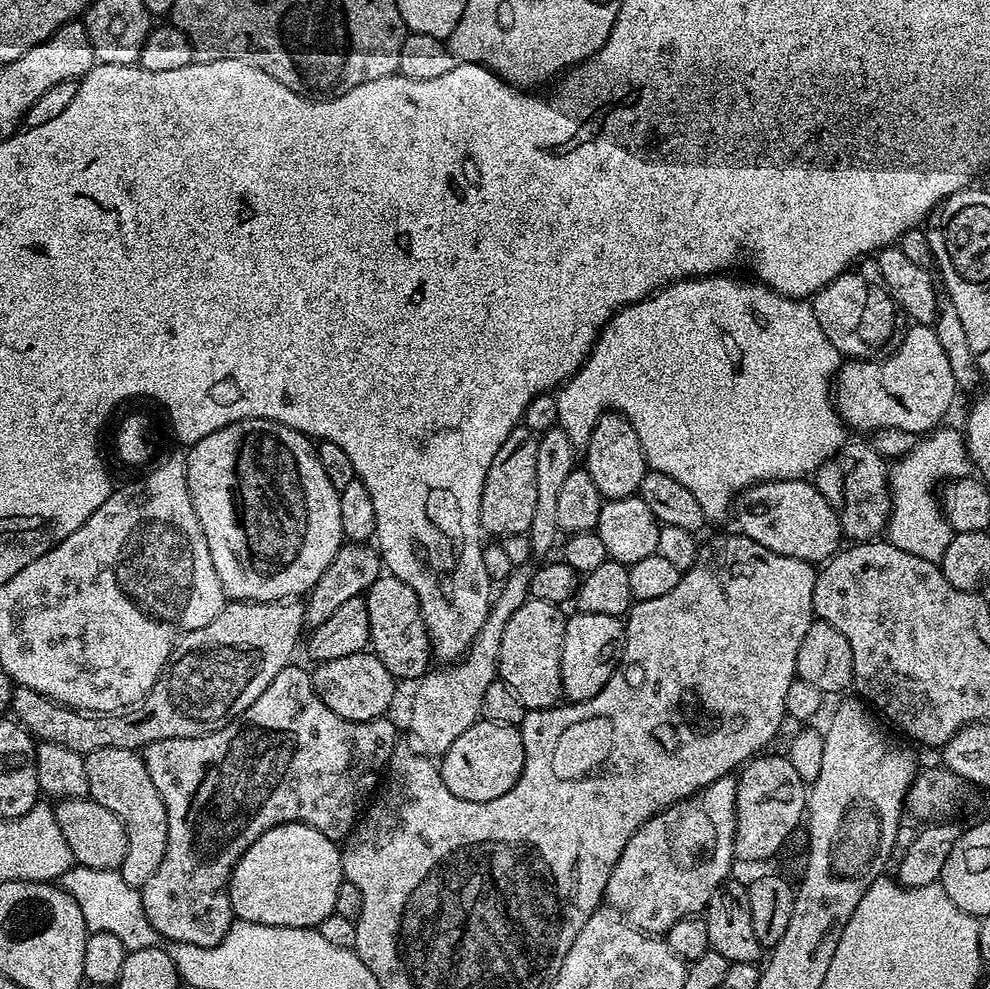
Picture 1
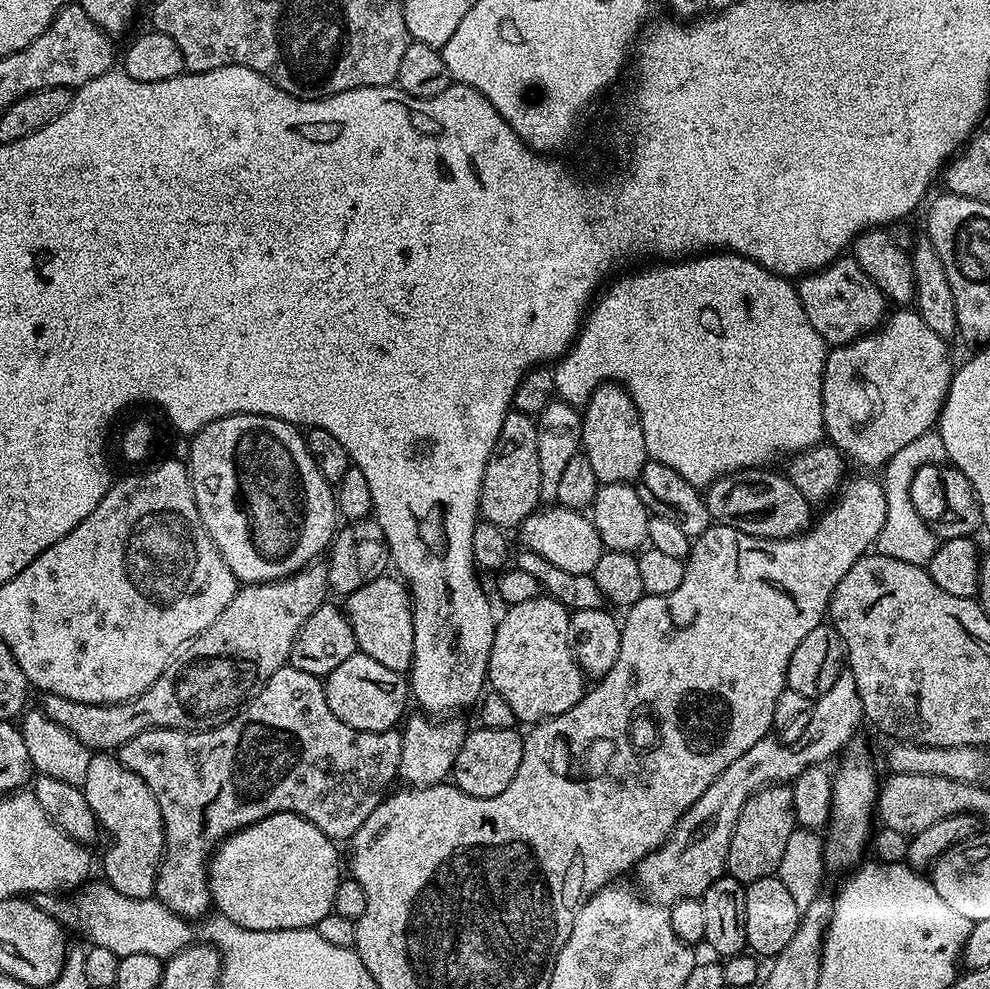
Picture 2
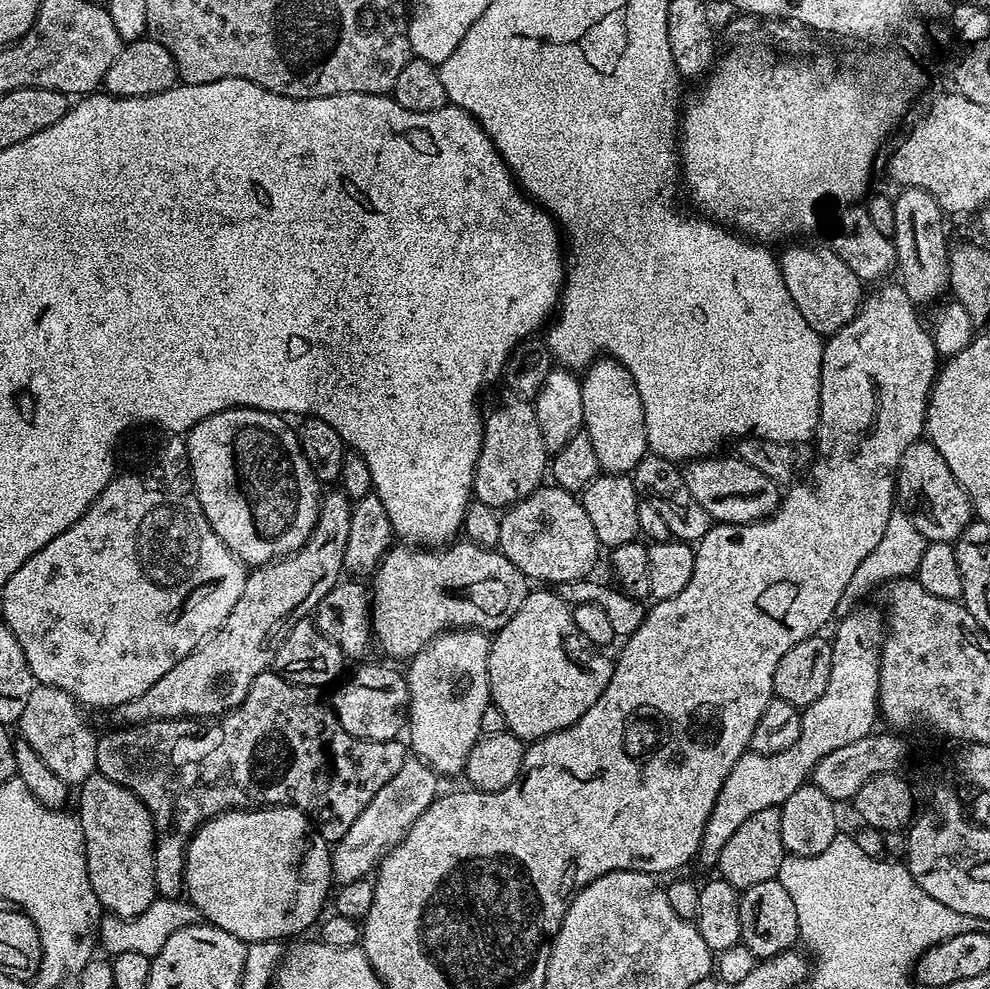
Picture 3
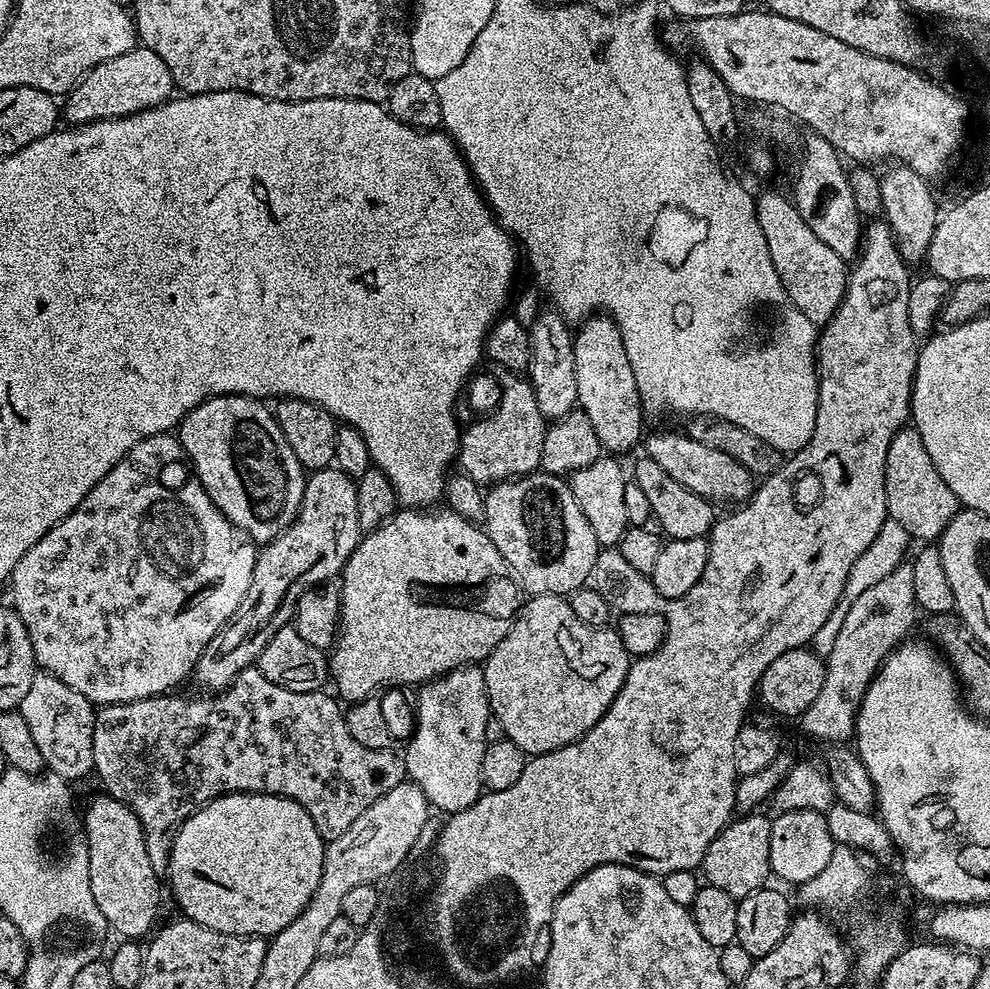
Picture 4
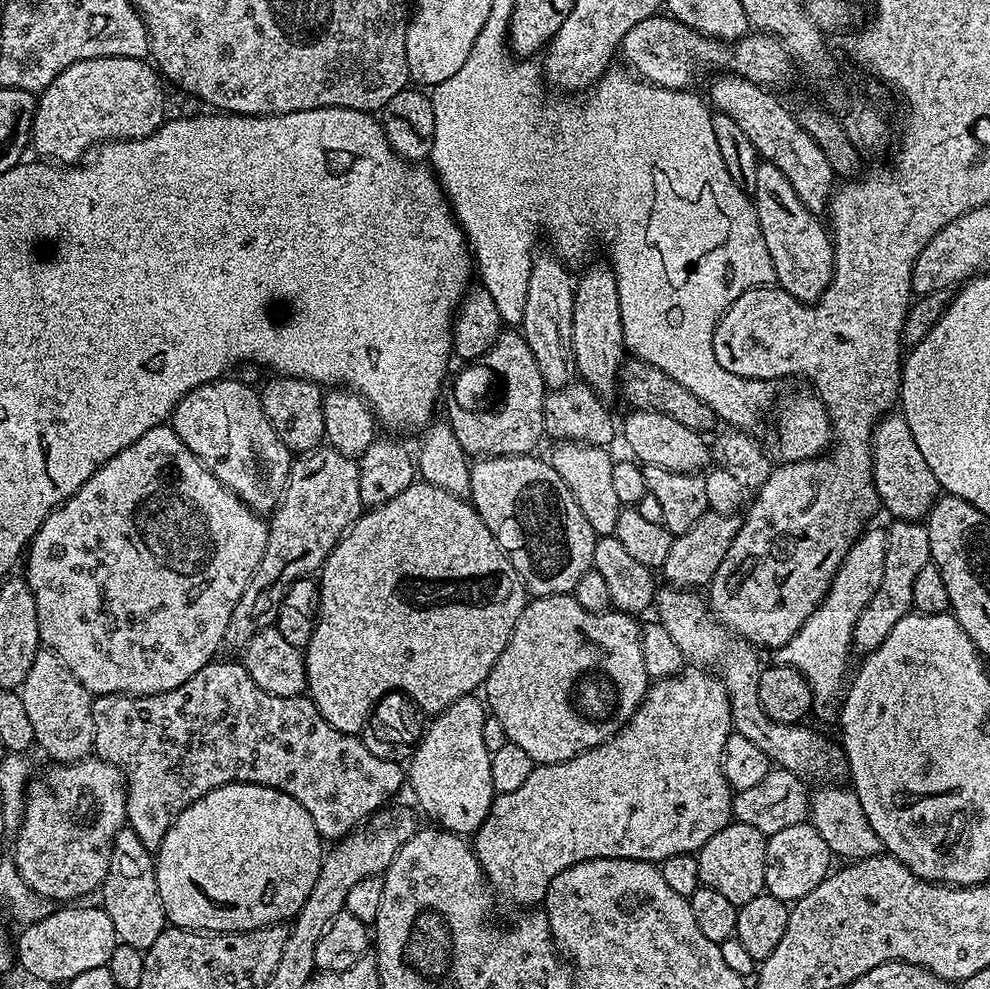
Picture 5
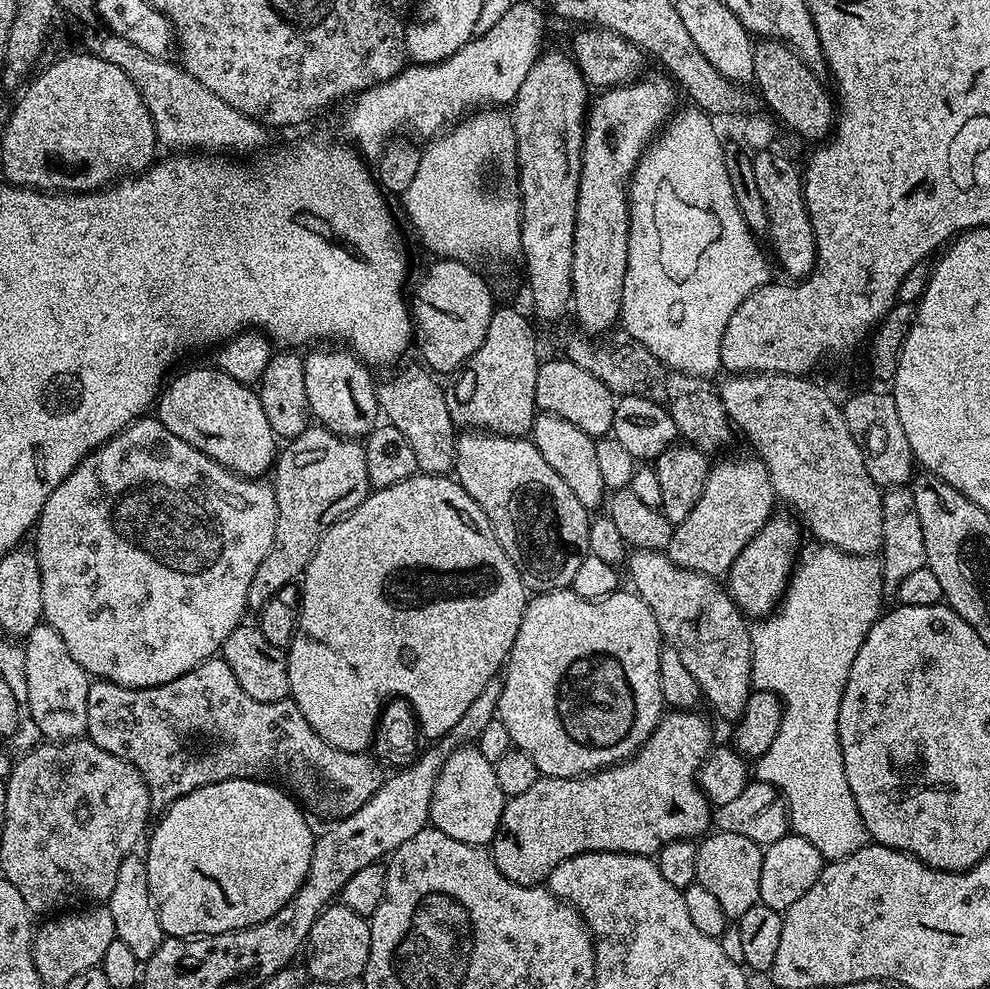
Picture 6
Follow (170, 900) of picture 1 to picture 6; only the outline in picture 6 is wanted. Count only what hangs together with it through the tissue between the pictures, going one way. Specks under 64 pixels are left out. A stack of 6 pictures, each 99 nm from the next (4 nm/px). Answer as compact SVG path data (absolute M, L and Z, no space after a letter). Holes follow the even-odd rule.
M213 658L202 662L194 670L182 674L182 678L174 678L174 682L166 682L162 686L123 688L121 684L112 684L108 680L93 679L88 685L86 722L88 723L87 739L102 746L102 750L130 762L142 774L152 799L153 809L156 810L169 808L178 798L182 798L207 784L237 778L264 778L267 777L267 772L277 772L282 779L289 780L294 787L300 787L301 794L312 803L312 808L318 815L329 816L327 819L335 822L341 816L354 814L354 810L358 810L358 806L366 806L366 802L370 802L370 798L374 798L374 794L384 785L386 779L386 772L380 769L381 761L375 755L372 757L372 754L368 752L347 752L330 746L330 742L323 740L314 730L314 726L310 726L310 722L306 722L306 718L302 718L302 710L298 710L298 706L291 698L278 702L258 702L258 698L250 698L250 694L246 694L246 690L242 690L242 686L238 686L238 678L234 678L234 670L230 670L230 666L226 666L226 662L222 658ZM195 736L209 736L212 740L220 740L220 752L195 752L196 744L192 741Z

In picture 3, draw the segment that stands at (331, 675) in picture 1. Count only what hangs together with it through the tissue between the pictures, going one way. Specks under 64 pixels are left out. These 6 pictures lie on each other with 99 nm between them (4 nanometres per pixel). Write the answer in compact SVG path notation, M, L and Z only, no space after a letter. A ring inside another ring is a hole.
M364 664L350 672L339 681L340 689L330 696L338 722L342 722L342 730L363 740L397 739L404 728L402 713L408 702L407 677L401 671L399 673L382 664Z

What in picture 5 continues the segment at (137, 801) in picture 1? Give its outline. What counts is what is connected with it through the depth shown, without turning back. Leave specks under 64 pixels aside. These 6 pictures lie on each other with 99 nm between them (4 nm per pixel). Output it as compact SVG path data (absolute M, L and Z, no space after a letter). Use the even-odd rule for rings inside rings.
M123 827L112 843L110 866L102 885L103 910L114 924L119 943L146 950L164 932L166 921L162 898L158 898L158 878L153 853L134 834L130 827Z

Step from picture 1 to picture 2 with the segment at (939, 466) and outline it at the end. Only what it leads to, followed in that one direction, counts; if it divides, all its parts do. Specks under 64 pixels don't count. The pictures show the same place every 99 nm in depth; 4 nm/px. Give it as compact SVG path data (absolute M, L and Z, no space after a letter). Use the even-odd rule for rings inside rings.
M933 430L922 434L922 438L914 438L907 446L902 446L894 458L890 458L884 465L882 483L886 494L886 522L882 526L880 536L874 545L875 551L881 556L898 558L898 562L910 562L927 566L930 558L934 558L938 537L922 522L918 510L914 510L914 502L910 498L910 482L914 474L924 464L944 464L948 460L946 446L942 446L939 431Z

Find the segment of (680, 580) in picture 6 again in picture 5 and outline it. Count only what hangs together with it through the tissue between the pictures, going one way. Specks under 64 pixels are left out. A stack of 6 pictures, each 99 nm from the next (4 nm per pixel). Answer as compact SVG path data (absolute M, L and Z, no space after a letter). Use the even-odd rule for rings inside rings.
M671 586L657 587L654 601L655 619L662 626L666 626L666 631L670 633L670 638L678 645L678 650L682 650L685 661L689 665L702 668L706 672L712 673L717 680L722 682L726 694L730 700L730 718L732 719L732 731L742 734L742 738L750 738L762 754L768 756L769 761L775 767L785 768L800 777L805 782L813 782L820 786L840 786L849 779L848 759L844 753L843 743L831 740L828 736L823 736L820 732L815 732L812 728L807 728L807 723L783 724L777 720L772 720L762 710L762 702L758 702L758 682L762 671L760 656L755 647L749 644L743 636L727 628L712 615L708 601L699 591L691 588L673 588Z

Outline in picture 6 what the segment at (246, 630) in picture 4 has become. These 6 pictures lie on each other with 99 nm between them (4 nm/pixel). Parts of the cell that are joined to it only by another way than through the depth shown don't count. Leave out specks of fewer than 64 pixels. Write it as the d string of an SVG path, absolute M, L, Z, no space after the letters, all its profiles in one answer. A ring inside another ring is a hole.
M309 426L301 436L283 445L274 461L275 472L274 542L262 566L250 578L248 607L252 610L259 610L282 586L293 583L303 573L325 530L355 510L370 491L363 443L356 438L335 436L319 426Z

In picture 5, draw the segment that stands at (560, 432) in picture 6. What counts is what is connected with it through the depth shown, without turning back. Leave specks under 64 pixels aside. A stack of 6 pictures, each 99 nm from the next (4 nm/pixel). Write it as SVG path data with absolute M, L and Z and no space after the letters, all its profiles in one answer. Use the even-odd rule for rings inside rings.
M560 442L555 445L550 463L553 470L566 482L566 490L570 490L570 498L578 502L578 510L586 522L596 532L597 537L610 536L618 526L618 514L622 505L618 502L618 494L614 491L614 456L608 453L605 446L590 446L589 444L568 444Z

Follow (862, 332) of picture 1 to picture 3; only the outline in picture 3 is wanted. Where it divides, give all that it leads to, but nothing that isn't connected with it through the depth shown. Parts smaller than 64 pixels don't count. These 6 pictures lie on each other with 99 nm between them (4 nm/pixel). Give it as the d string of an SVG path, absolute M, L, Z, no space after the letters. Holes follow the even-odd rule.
M800 242L789 243L792 245L784 253L779 253L782 282L786 282L786 290L790 290L790 298L794 298L794 306L798 306L810 330L814 330L822 338L833 336L835 332L842 330L842 326L846 326L846 322L854 318L866 295L865 285L854 274L854 270L850 270L850 266L846 266L846 262L842 262L842 258L832 252L831 247L815 248L812 244L796 243Z

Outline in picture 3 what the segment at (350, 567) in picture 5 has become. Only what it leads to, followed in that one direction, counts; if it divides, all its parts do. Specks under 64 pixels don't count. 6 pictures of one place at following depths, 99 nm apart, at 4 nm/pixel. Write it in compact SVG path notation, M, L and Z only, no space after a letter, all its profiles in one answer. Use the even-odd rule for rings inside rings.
M453 542L444 547L421 548L419 546L393 546L380 557L370 583L370 607L372 609L372 635L375 643L388 656L407 662L417 656L435 636L445 630L479 630L494 634L526 602L530 591L528 577L503 556L499 550L482 548L471 542Z

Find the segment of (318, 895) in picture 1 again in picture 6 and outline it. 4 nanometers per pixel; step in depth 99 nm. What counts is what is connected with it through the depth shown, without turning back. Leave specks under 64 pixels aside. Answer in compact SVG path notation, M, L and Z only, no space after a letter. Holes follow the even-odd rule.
M237 778L214 782L178 798L169 808L163 809L161 816L164 817L157 822L156 829L154 829L154 824L151 829L151 832L153 831L152 837L150 837L151 832L147 837L147 840L149 839L148 856L146 855L144 865L148 871L148 885L150 886L152 902L156 905L158 922L162 926L165 937L209 936L210 934L233 932L239 928L252 928L255 924L266 922L266 918L278 914L278 910L282 910L282 906L286 906L286 902L290 902L290 898L296 896L296 891L302 886L304 879L308 877L310 858L314 854L314 846L316 845L316 836L314 831L312 832L311 826L308 825L303 810L282 789L264 783L268 782L260 778Z

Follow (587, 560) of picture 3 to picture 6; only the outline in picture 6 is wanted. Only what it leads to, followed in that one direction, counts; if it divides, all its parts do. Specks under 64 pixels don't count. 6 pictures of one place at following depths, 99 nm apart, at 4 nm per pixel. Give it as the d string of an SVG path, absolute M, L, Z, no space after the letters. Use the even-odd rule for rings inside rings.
M468 430L457 439L454 476L464 487L466 494L482 506L502 550L514 562L520 571L520 577L525 589L533 593L553 592L559 588L569 587L578 566L582 566L582 558L589 555L588 526L589 509L574 498L570 486L550 470L546 458L538 454L531 439L518 436L495 436L492 432Z

